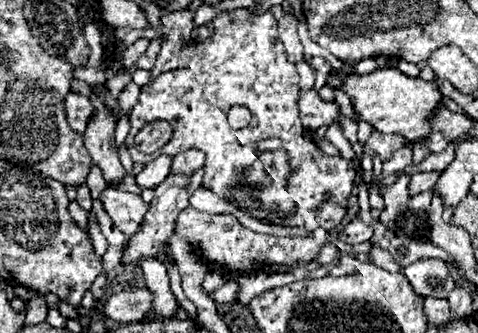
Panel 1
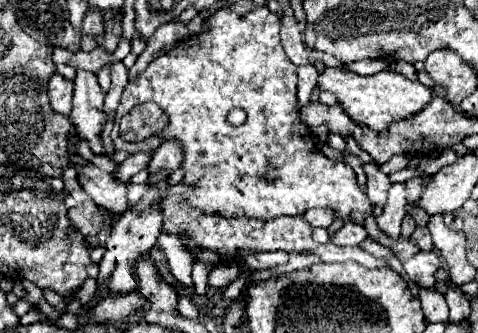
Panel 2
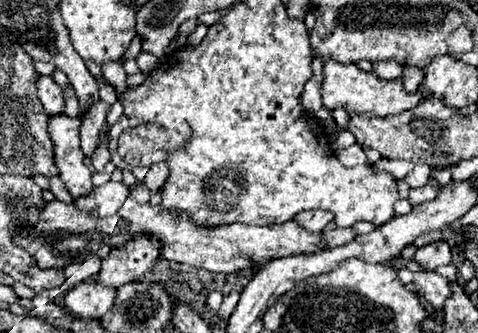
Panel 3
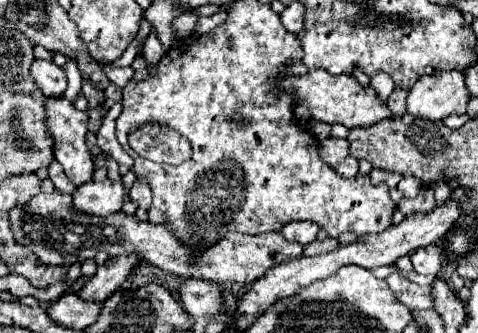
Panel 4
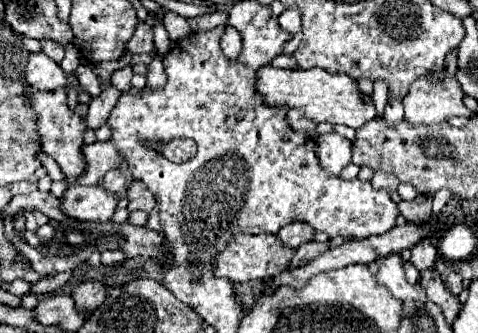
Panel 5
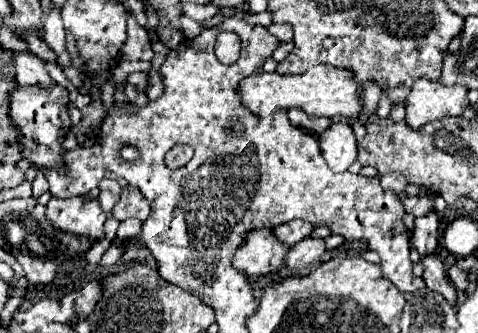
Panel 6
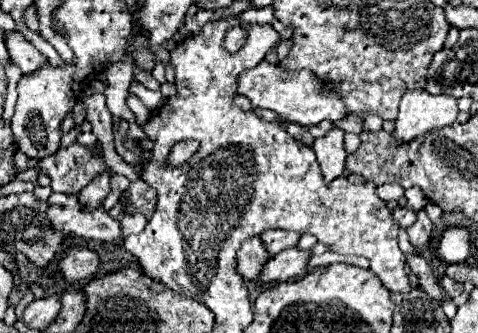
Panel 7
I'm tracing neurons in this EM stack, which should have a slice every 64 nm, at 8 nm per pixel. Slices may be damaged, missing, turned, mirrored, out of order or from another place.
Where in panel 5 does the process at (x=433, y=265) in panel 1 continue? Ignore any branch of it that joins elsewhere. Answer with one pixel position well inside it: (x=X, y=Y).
(x=424, y=256)

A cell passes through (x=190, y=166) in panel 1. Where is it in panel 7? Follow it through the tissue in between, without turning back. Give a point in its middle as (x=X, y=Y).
(x=142, y=197)

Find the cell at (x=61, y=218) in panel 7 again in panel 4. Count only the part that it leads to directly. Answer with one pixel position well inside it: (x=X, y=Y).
(x=102, y=199)

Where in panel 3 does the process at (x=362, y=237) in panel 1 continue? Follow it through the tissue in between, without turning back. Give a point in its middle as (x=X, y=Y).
(x=340, y=236)

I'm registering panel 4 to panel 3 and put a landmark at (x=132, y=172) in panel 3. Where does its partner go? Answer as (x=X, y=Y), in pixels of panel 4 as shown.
(x=139, y=163)

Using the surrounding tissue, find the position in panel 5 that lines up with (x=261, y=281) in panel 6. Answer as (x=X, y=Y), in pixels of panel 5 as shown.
(x=255, y=287)

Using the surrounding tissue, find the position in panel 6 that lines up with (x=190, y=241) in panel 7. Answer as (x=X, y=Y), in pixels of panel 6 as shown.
(x=196, y=235)

